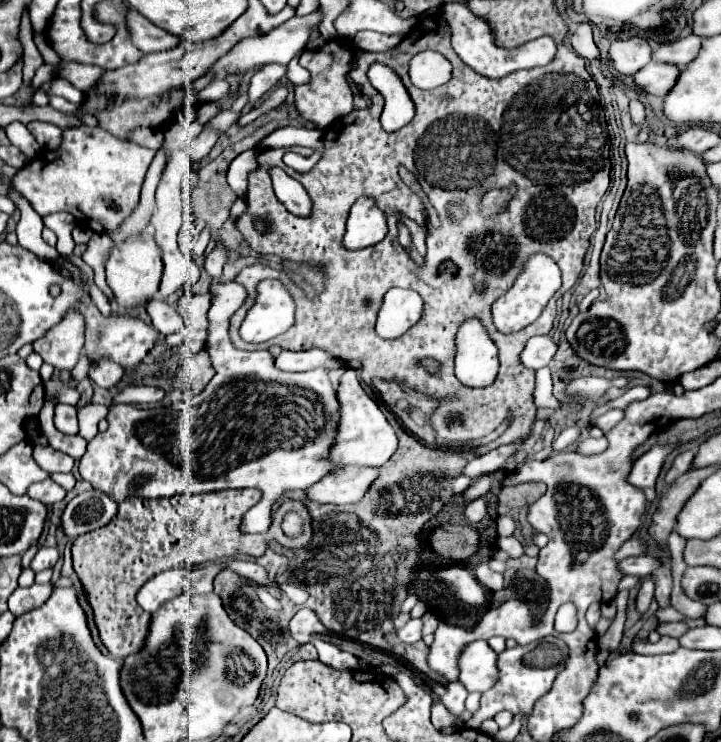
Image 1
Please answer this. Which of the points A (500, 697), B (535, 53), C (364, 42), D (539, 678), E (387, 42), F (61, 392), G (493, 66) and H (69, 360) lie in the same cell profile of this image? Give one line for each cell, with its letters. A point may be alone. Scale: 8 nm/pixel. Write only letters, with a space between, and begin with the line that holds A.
A D
B G
C E
F
H

